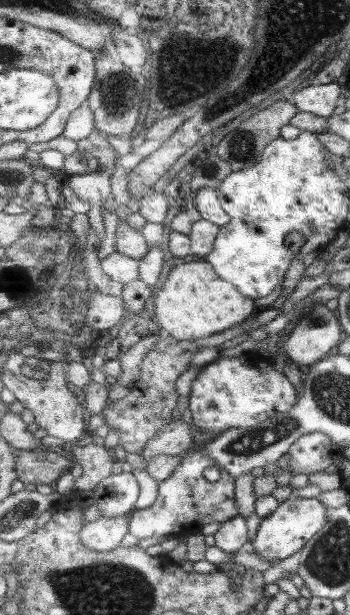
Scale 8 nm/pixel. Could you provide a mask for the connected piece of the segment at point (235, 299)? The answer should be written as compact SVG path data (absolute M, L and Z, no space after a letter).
M206 259L178 265L156 293L158 322L166 335L181 341L208 338L212 334L230 330L261 310L254 298L246 296L236 285L222 279L214 265Z

